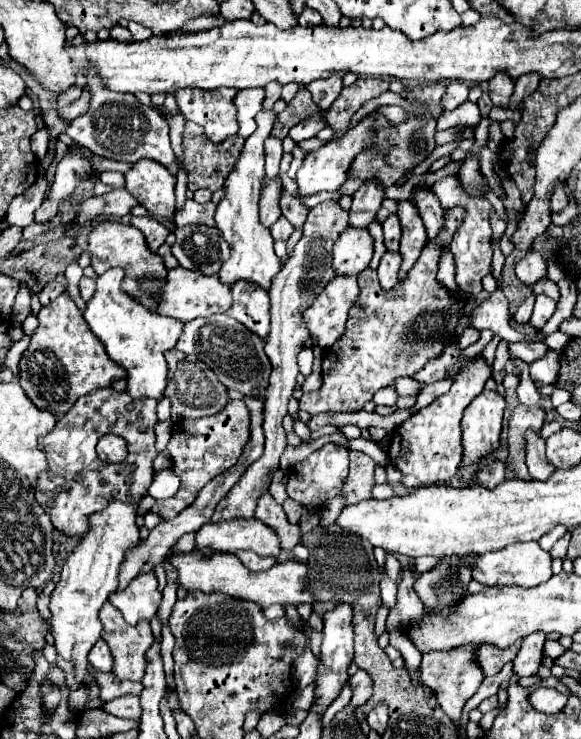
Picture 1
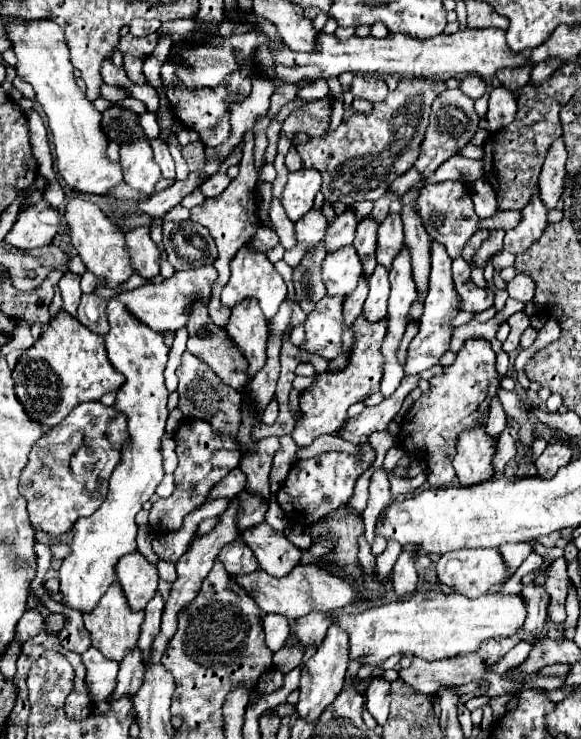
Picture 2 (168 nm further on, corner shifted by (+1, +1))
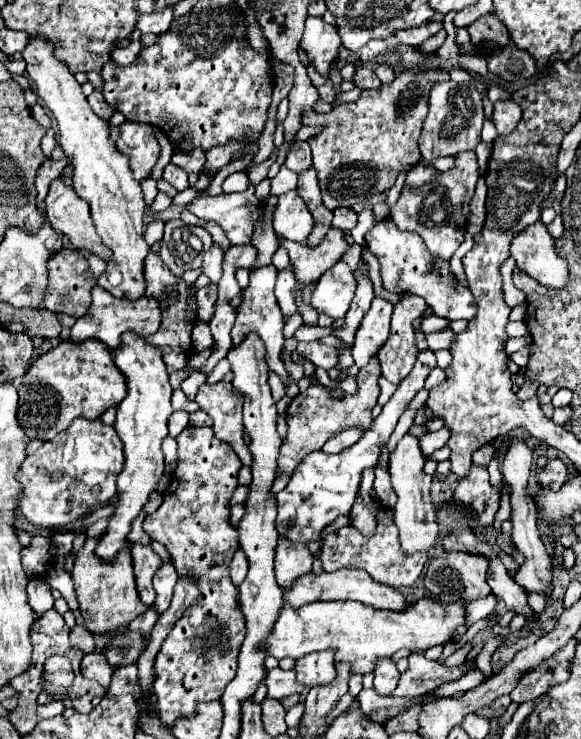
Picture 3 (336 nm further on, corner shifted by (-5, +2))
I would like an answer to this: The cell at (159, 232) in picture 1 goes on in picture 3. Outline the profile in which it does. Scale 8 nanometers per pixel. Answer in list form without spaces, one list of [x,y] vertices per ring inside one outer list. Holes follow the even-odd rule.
[[[149,250],[147,258],[145,258],[145,296],[153,296],[159,304],[161,304],[161,310],[163,310],[163,322],[161,322],[161,328],[159,332],[155,332],[153,336],[147,338],[147,342],[151,342],[153,346],[159,346],[163,350],[163,356],[165,356],[165,366],[169,368],[169,372],[175,372],[179,368],[183,368],[189,360],[189,356],[193,354],[191,348],[191,330],[193,330],[193,324],[187,322],[187,314],[185,314],[185,300],[189,296],[189,286],[173,276],[169,272],[169,268],[163,264],[161,256],[153,250]]]

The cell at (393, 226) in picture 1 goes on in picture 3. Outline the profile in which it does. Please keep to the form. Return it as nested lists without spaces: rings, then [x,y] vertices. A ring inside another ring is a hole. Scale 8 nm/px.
[[[381,220],[375,224],[367,234],[365,234],[365,244],[369,250],[379,258],[381,264],[381,278],[383,278],[383,288],[395,294],[401,292],[413,292],[433,308],[433,314],[449,318],[449,320],[471,320],[477,314],[477,302],[471,294],[469,288],[457,284],[453,286],[449,282],[449,262],[437,260],[427,248],[421,236],[415,232],[399,230],[393,220]]]

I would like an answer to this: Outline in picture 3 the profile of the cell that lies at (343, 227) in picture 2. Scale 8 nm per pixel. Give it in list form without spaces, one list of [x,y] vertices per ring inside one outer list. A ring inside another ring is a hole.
[[[335,226],[329,228],[325,240],[317,248],[309,248],[307,244],[283,238],[279,238],[279,246],[287,248],[297,272],[297,280],[301,280],[301,286],[319,280],[319,276],[327,272],[337,260],[341,260],[341,256],[349,248],[345,232]]]

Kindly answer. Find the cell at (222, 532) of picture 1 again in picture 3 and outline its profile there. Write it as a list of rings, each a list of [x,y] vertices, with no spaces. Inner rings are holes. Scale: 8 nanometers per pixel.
[[[279,538],[275,550],[275,576],[283,588],[289,586],[297,576],[309,572],[311,564],[313,564],[313,554],[307,550],[305,544]]]

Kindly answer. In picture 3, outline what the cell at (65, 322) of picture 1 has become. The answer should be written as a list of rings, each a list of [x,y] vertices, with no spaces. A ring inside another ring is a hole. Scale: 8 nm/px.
[[[67,338],[29,364],[29,370],[23,374],[21,386],[19,386],[19,414],[17,416],[21,420],[21,426],[25,428],[25,434],[39,440],[53,440],[59,432],[69,428],[69,424],[75,418],[79,416],[85,416],[89,420],[99,418],[109,406],[117,406],[125,398],[125,394],[127,394],[125,376],[113,364],[111,350],[105,348],[101,340],[89,338],[85,342],[75,344]]]

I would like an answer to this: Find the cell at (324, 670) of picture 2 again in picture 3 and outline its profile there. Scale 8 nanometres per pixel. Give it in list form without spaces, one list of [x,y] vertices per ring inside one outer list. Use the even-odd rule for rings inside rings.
[[[325,650],[321,654],[303,656],[301,660],[297,660],[295,672],[297,672],[297,684],[303,684],[305,688],[331,684],[337,676],[335,652]]]

